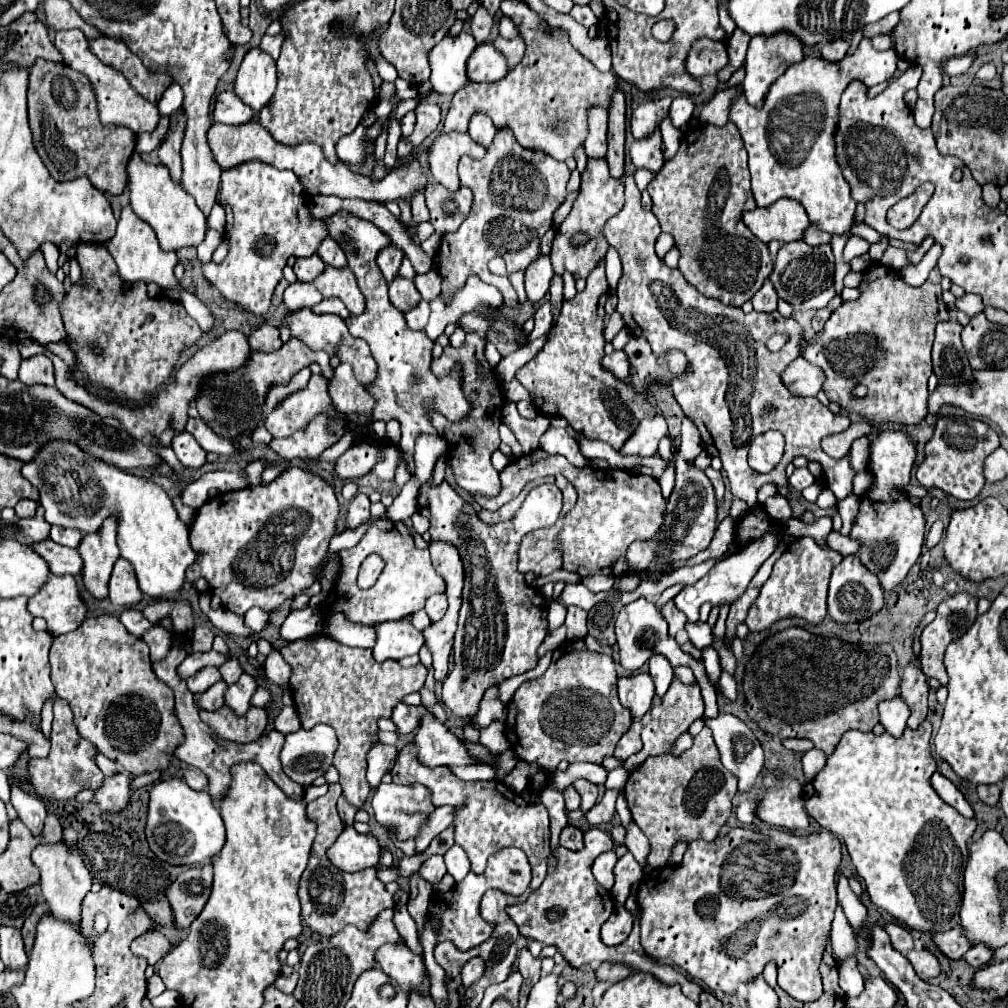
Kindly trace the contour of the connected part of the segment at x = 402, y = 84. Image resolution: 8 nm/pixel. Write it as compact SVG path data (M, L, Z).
M397 79L393 85L395 85L395 99L399 99L399 101L407 101L407 99L417 97L417 89L411 87L407 81Z

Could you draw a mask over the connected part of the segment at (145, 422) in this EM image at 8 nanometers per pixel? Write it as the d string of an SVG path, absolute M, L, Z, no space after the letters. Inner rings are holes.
M227 331L223 333L221 337L217 337L213 343L209 345L203 345L197 349L197 353L179 369L175 371L175 375L159 389L159 393L155 395L155 399L151 399L149 403L145 403L143 407L125 407L121 403L113 403L113 401L105 401L101 397L95 397L87 391L85 385L77 383L77 379L73 377L71 369L57 357L53 355L47 347L35 343L35 341L23 341L19 343L19 351L21 351L21 357L25 359L25 353L43 353L47 355L51 361L53 361L53 367L55 367L55 387L71 401L79 403L79 405L85 405L89 407L91 411L95 411L97 415L101 417L117 417L121 421L121 425L137 439L145 439L147 435L153 435L153 437L159 437L165 427L173 427L177 433L179 431L185 431L185 423L187 423L187 409L189 409L189 401L195 399L195 395L199 393L199 387L201 387L201 381L207 373L217 373L217 371L231 371L231 369L239 369L245 365L247 361L247 355L249 355L249 341L247 341L247 335L243 331Z

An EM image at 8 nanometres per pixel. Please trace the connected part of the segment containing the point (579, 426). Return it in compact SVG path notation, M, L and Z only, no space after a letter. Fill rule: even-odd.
M605 260L601 261L586 279L585 289L573 299L563 301L559 321L553 327L545 347L519 369L519 383L531 393L533 405L539 413L551 417L565 417L569 425L587 439L599 439L613 449L631 437L645 415L653 413L645 395L637 395L625 381L617 381L601 367L603 357L603 315L609 297L605 277Z

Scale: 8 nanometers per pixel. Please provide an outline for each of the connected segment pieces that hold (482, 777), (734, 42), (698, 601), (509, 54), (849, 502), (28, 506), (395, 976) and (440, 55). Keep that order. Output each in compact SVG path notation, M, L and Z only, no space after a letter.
M465 765L465 767L453 767L453 773L461 777L463 781L489 781L495 779L495 769L489 765Z
M739 28L735 29L727 42L729 63L717 74L718 80L721 83L727 83L732 74L745 63L750 40L751 37L747 33L741 31Z
M767 533L767 535L761 535L759 539L755 539L753 545L747 545L743 549L739 549L737 553L733 553L731 557L719 561L703 579L699 579L697 583L693 585L685 585L683 591L673 599L677 609L681 609L687 617L687 623L695 623L699 620L699 607L705 603L705 601L711 601L713 605L723 605L723 603L733 603L739 595L743 595L747 583L753 579L753 575L757 573L757 569L761 567L761 563L775 551L779 543L779 537L773 535L773 533Z
M498 36L497 39L493 41L493 45L497 47L497 51L499 51L501 55L505 55L505 59L507 59L507 63L509 63L509 71L515 69L515 65L521 61L521 57L523 57L525 53L525 43L521 36L516 36L510 40Z
M850 494L845 499L839 501L837 509L842 520L842 528L840 530L842 535L849 535L853 526L853 519L855 519L855 515L858 513L858 508L859 497L856 495Z
M21 499L15 505L15 515L19 519L27 519L27 517L35 517L35 509L37 509L37 503L31 501L31 499Z
M385 943L379 947L379 951L375 951L375 963L407 993L411 989L429 989L429 977L423 959L405 943Z
M461 31L457 37L443 37L429 51L431 77L429 83L437 93L457 93L463 85L469 83L465 73L465 61L473 53L477 41L471 33Z

